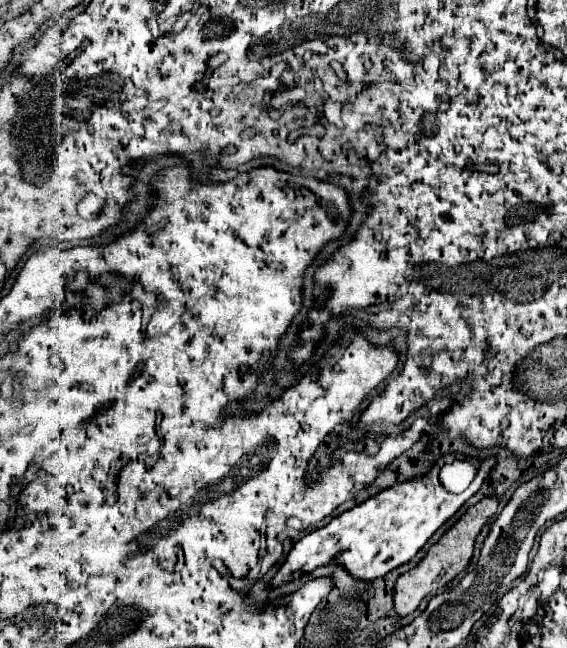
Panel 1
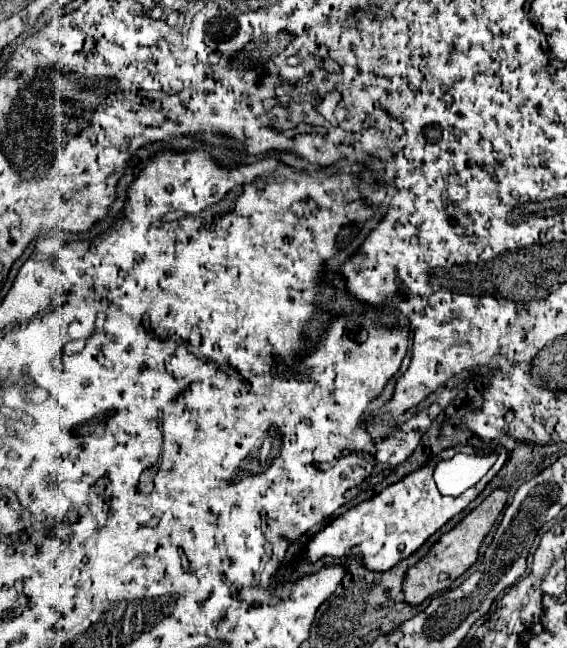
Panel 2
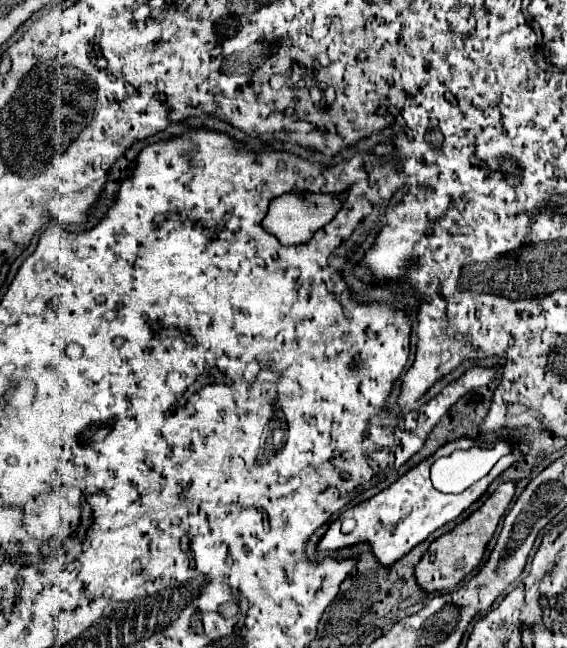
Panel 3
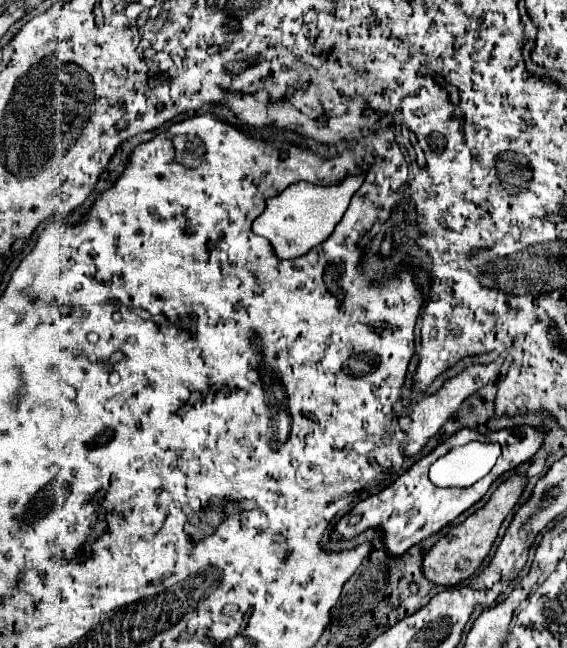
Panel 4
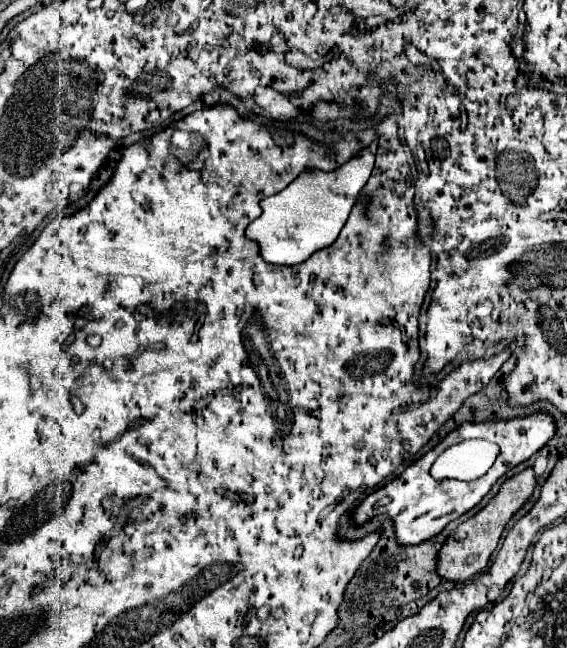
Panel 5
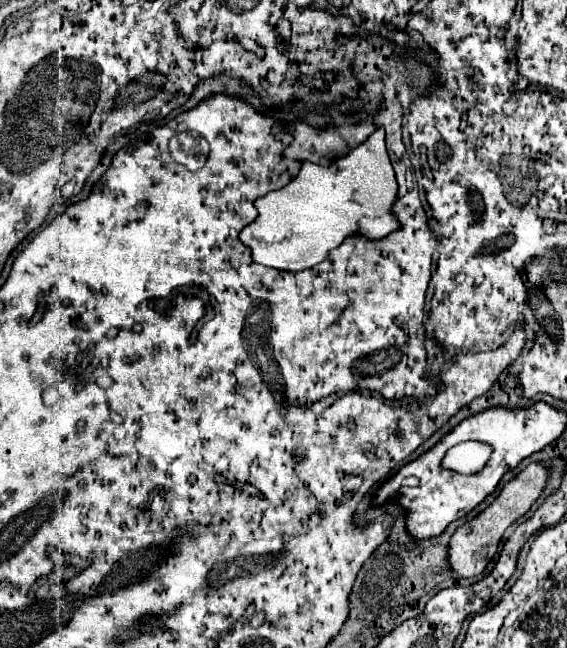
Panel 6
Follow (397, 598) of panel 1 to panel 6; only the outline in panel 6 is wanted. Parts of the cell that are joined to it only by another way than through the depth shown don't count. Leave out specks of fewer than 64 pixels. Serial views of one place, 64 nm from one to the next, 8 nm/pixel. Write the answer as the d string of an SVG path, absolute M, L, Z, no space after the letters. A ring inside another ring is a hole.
M530 462L514 480L510 480L500 496L484 510L480 512L476 518L468 520L466 524L462 524L450 538L450 568L454 570L454 574L458 576L478 576L484 572L484 568L488 566L488 562L494 558L494 554L498 552L498 544L504 536L504 530L514 524L520 516L524 516L530 506L540 498L540 494L544 492L546 484L548 484L548 476L550 476L550 466L540 464L540 462Z

